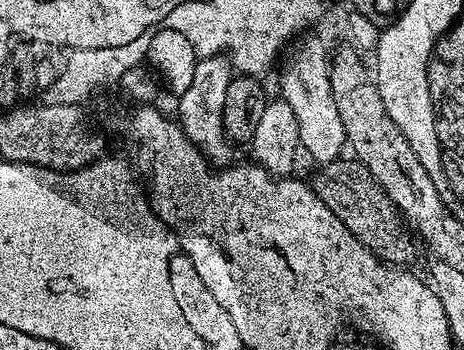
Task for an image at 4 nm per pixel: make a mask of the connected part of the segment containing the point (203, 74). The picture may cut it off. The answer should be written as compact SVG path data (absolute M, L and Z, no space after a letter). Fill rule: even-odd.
M226 55L204 56L196 59L193 70L193 82L185 91L178 93L179 113L177 119L183 127L185 138L193 142L193 146L199 148L200 154L204 156L208 164L216 169L228 167L232 163L231 148L232 141L228 140L223 125L225 114L225 93L229 90L229 82L233 79L231 61Z

